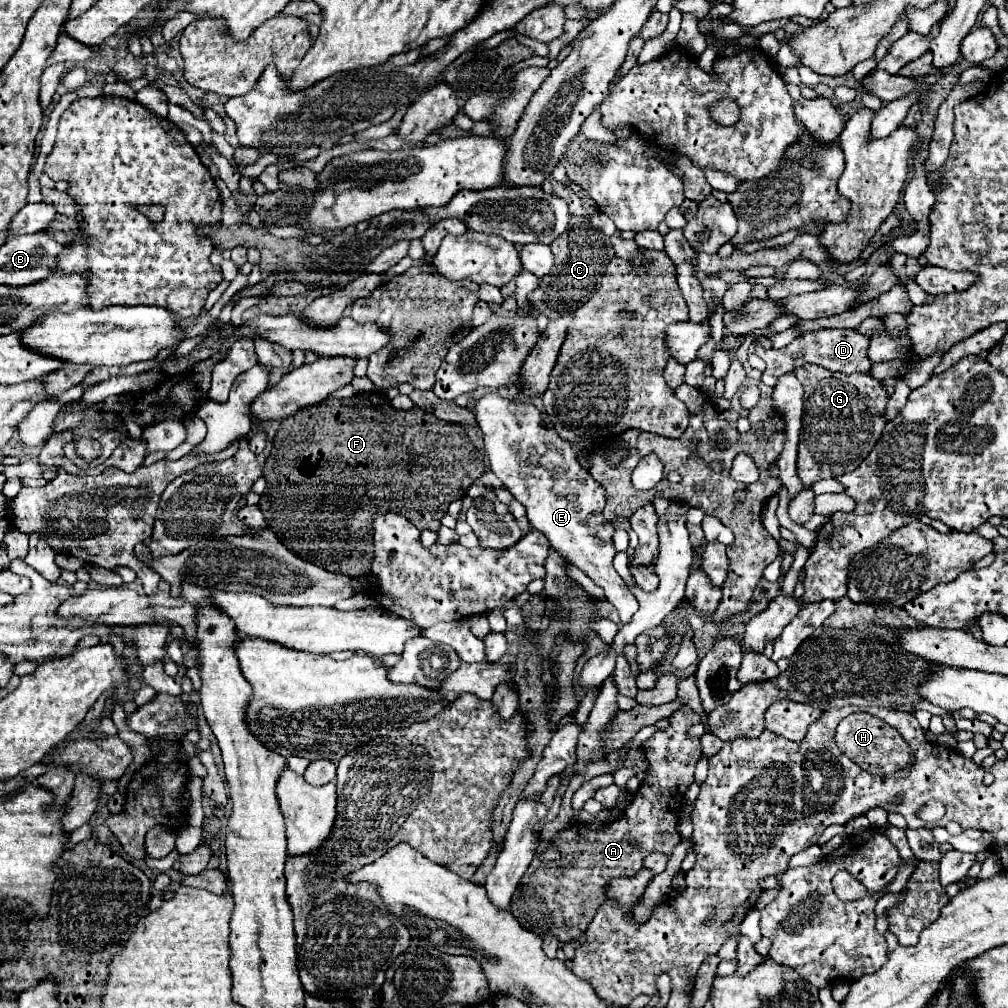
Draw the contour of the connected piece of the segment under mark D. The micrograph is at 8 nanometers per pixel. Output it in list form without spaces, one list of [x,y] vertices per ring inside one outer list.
[[[815,330],[815,332],[805,332],[803,336],[799,336],[795,342],[791,342],[789,346],[781,348],[781,350],[763,350],[761,344],[757,344],[757,354],[765,360],[767,368],[763,372],[763,384],[767,386],[775,386],[777,378],[785,372],[791,372],[793,368],[801,366],[801,364],[819,364],[823,368],[829,368],[833,372],[869,372],[871,362],[867,358],[867,348],[869,348],[869,338],[855,332],[855,330]]]

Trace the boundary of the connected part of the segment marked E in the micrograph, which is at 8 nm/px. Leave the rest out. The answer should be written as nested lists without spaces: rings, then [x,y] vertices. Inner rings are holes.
[[[489,392],[475,400],[475,418],[485,438],[485,450],[493,474],[527,508],[529,524],[541,530],[551,548],[569,564],[585,572],[607,594],[623,622],[637,612],[637,600],[613,568],[613,522],[605,520],[605,488],[581,466],[573,446],[553,426],[543,424],[543,414],[533,406],[519,406],[515,400]]]

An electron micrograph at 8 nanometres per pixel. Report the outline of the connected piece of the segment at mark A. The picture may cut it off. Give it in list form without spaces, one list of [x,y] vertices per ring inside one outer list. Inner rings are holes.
[[[689,706],[673,712],[669,728],[657,730],[645,742],[645,758],[649,762],[647,782],[637,792],[633,804],[611,824],[603,824],[593,830],[587,824],[571,824],[557,832],[551,842],[539,842],[539,854],[535,854],[529,870],[523,874],[513,898],[511,914],[519,924],[539,936],[553,934],[561,942],[577,940],[579,934],[593,920],[597,908],[607,900],[607,886],[615,878],[629,878],[643,868],[643,858],[649,852],[673,854],[673,848],[681,842],[677,832],[677,804],[693,782],[695,764],[701,758],[701,738],[691,734],[693,724],[701,722]],[[547,846],[557,848],[561,858],[553,862],[541,860]]]

